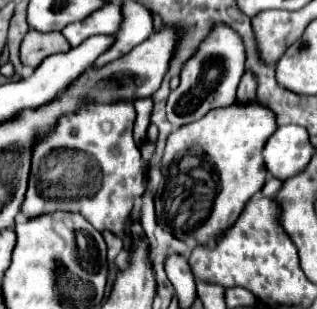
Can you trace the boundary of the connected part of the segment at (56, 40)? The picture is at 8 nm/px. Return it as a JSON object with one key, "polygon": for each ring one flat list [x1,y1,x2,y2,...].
{"polygon":[[28,29,20,47,20,59,26,67,34,69,48,55,62,53,68,49,70,49,70,43,62,33,36,33,36,29]]}

